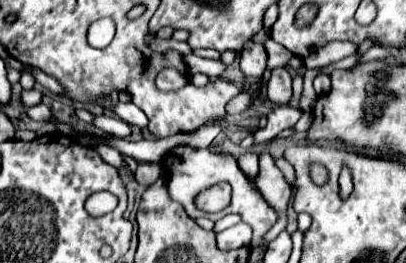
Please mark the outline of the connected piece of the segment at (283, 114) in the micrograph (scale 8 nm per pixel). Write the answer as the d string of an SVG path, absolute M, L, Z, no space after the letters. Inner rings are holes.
M276 105L276 107L268 113L268 125L254 135L256 145L268 143L268 141L270 141L272 137L276 137L280 131L292 127L298 119L300 119L300 111L298 111L298 109L294 109L294 107L290 107L290 105Z

